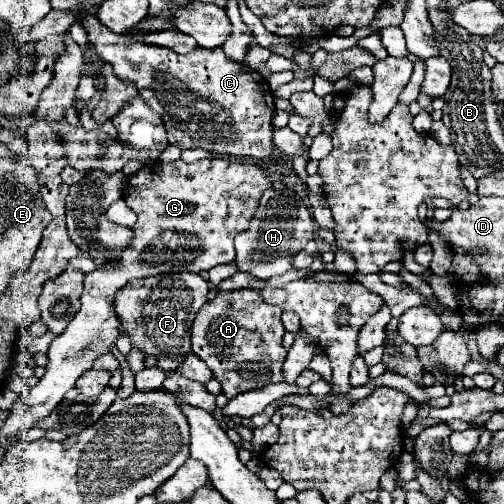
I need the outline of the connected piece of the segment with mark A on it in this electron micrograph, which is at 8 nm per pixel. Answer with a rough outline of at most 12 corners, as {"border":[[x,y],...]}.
{"border":[[258,289],[196,313],[192,351],[228,399],[282,381],[282,309]]}

